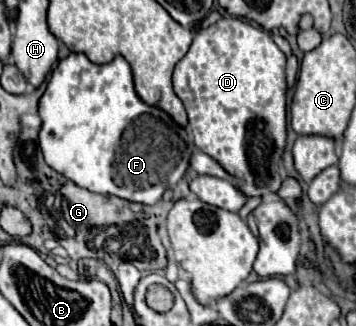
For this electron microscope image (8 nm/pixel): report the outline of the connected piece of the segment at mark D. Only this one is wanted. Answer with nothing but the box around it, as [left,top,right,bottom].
[173,16,287,196]

